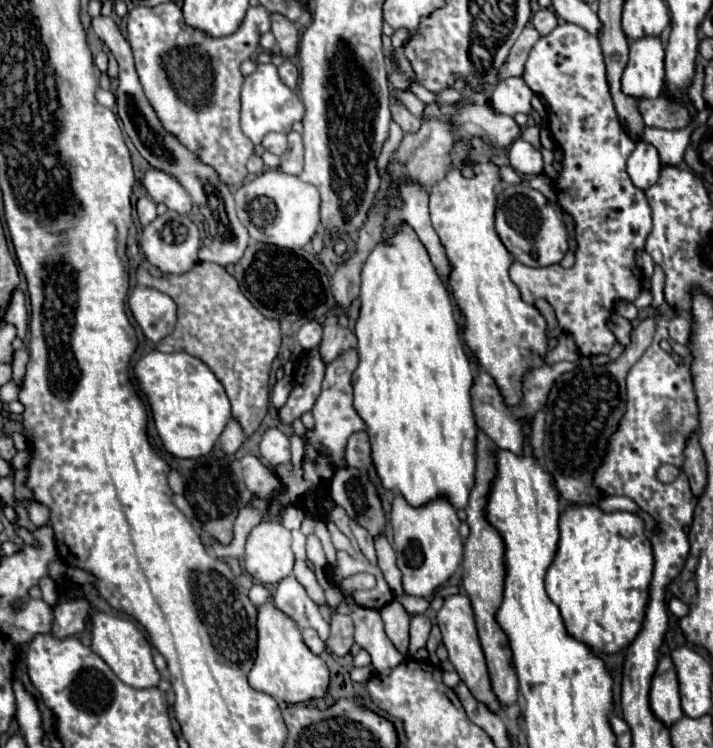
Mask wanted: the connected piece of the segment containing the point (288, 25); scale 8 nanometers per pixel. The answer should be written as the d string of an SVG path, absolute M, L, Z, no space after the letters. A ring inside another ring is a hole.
M272 13L272 33L284 57L294 57L298 53L298 29L290 19L280 13Z

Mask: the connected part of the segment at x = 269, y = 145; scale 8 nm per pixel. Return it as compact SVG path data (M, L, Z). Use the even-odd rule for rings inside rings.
M268 133L264 137L262 145L264 145L266 151L270 151L274 155L282 155L286 151L286 147L288 147L288 141L286 141L286 135L284 133Z

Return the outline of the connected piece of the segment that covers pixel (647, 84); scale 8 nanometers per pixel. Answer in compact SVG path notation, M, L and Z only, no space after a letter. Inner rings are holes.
M660 37L630 43L630 61L622 75L622 93L634 99L656 99L664 89L664 47Z

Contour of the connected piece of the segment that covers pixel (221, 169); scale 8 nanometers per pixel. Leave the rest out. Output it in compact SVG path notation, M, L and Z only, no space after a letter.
M176 3L134 7L128 13L128 43L134 51L140 83L156 115L164 123L166 131L176 135L180 143L184 143L184 147L196 153L204 163L214 167L220 179L224 179L224 183L228 185L240 185L246 179L246 161L254 155L254 143L240 129L240 87L244 81L240 73L240 63L244 59L250 59L250 55L258 47L260 35L266 31L270 31L270 13L262 5L250 7L240 29L234 35L220 39L212 39L202 31L188 27Z

